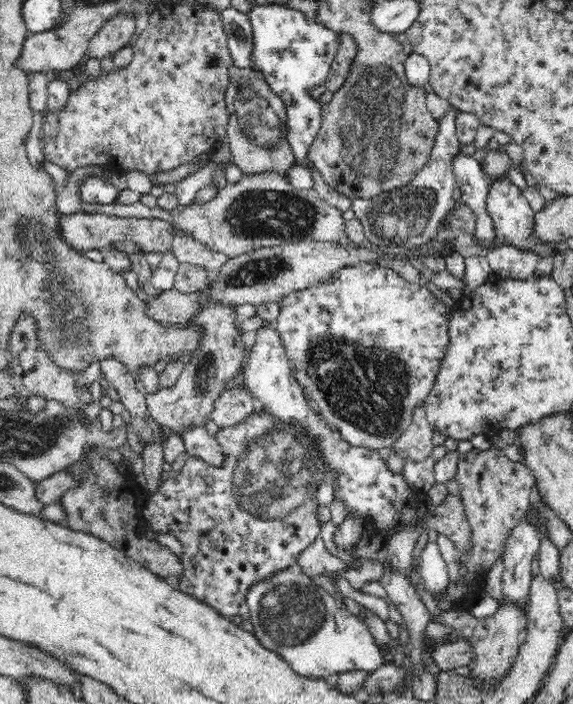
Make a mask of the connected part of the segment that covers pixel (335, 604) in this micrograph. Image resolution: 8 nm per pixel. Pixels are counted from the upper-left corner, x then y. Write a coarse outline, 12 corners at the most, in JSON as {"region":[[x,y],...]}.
{"region":[[296,567],[246,604],[254,635],[315,679],[393,662]]}

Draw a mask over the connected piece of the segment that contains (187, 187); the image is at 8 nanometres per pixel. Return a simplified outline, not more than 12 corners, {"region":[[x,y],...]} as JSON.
{"region":[[208,162],[177,183],[163,187],[189,205],[201,188],[210,186],[216,162]]}

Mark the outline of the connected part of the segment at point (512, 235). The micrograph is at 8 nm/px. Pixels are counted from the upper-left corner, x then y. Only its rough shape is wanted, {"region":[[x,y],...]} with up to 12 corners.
{"region":[[490,182],[486,209],[500,243],[542,258],[555,248],[534,232],[522,189]]}

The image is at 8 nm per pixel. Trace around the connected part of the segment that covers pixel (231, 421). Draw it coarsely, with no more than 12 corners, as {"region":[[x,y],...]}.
{"region":[[225,389],[209,418],[220,428],[246,420],[254,398],[246,389]]}

